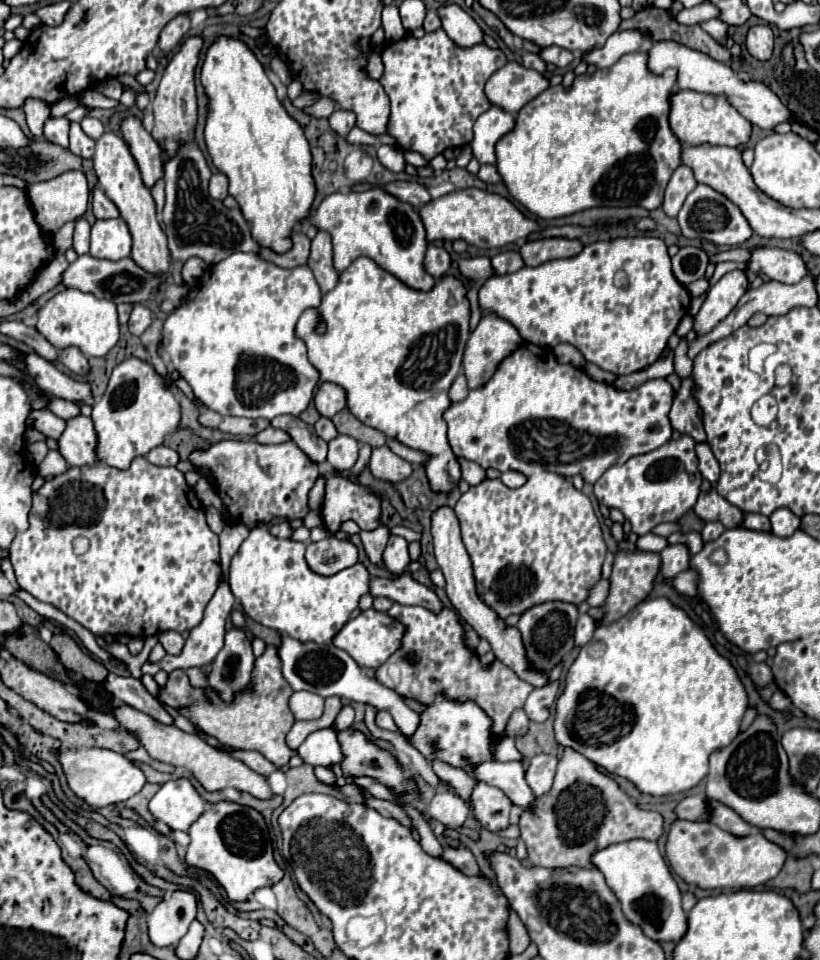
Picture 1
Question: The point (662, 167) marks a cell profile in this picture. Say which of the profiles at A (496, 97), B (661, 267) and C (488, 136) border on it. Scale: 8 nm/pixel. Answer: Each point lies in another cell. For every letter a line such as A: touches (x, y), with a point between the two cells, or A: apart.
A: touches (530, 100)
B: apart
C: touches (501, 137)

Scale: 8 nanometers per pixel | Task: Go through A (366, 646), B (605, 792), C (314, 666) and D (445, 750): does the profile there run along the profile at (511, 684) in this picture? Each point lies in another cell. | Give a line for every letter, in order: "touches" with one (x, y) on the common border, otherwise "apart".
A: touches (400, 640)
B: apart
C: touches (386, 686)
D: touches (467, 701)

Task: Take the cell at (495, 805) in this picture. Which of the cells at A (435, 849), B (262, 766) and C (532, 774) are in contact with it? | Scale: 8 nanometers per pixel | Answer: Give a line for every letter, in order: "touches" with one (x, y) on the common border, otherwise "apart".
A: apart
B: apart
C: apart

